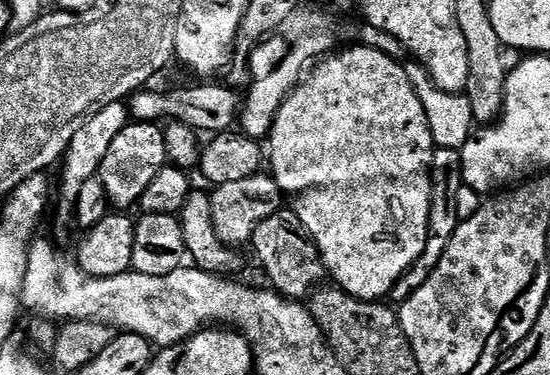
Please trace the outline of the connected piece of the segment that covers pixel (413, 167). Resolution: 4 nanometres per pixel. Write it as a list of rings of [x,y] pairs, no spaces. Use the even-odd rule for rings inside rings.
[[[362,46],[337,52],[320,59],[310,69],[306,79],[287,95],[287,100],[281,106],[269,133],[269,141],[271,140],[269,172],[275,177],[284,197],[289,198],[290,207],[317,246],[324,269],[335,279],[332,281],[348,296],[356,296],[358,300],[379,302],[390,297],[393,286],[397,286],[397,282],[407,273],[409,266],[413,266],[413,262],[421,258],[421,250],[425,250],[431,213],[431,170],[437,149],[433,142],[433,134],[429,130],[429,118],[425,118],[425,106],[421,106],[421,98],[417,98],[417,90],[411,82],[410,71],[406,67],[403,69],[404,65],[400,61],[389,58],[389,54],[381,54],[381,50]]]

